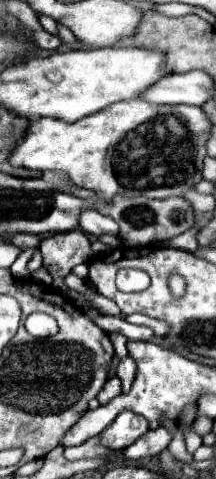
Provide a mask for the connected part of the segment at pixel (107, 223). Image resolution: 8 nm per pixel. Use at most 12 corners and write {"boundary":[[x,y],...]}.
{"boundary":[[86,210],[80,216],[80,228],[86,234],[114,234],[124,242],[112,218]]}

